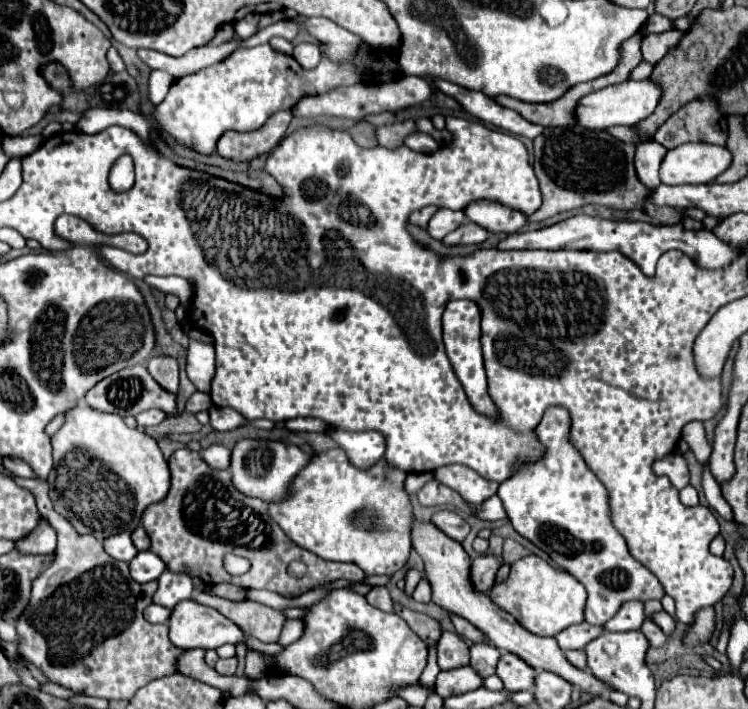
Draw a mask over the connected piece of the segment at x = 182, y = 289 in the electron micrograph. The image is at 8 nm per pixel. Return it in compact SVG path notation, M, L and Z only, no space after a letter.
M145 276L145 282L151 286L151 288L157 288L165 294L177 294L181 298L181 302L187 302L191 300L193 292L189 288L189 282L179 278L179 276L165 276L165 278L159 278L159 276Z

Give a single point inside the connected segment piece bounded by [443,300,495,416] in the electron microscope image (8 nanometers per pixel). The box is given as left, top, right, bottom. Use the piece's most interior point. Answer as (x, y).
(461, 319)

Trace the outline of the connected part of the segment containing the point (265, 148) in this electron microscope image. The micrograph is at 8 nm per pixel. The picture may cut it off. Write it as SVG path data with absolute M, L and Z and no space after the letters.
M291 110L275 112L275 116L255 132L225 132L217 142L217 154L233 162L251 162L261 154L267 154L283 138L291 118Z

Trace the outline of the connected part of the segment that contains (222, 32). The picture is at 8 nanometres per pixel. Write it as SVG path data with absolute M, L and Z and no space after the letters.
M225 24L225 26L221 26L219 30L217 30L217 36L209 42L209 46L219 46L219 44L223 44L223 42L227 42L229 38L233 38L233 26L231 24Z

